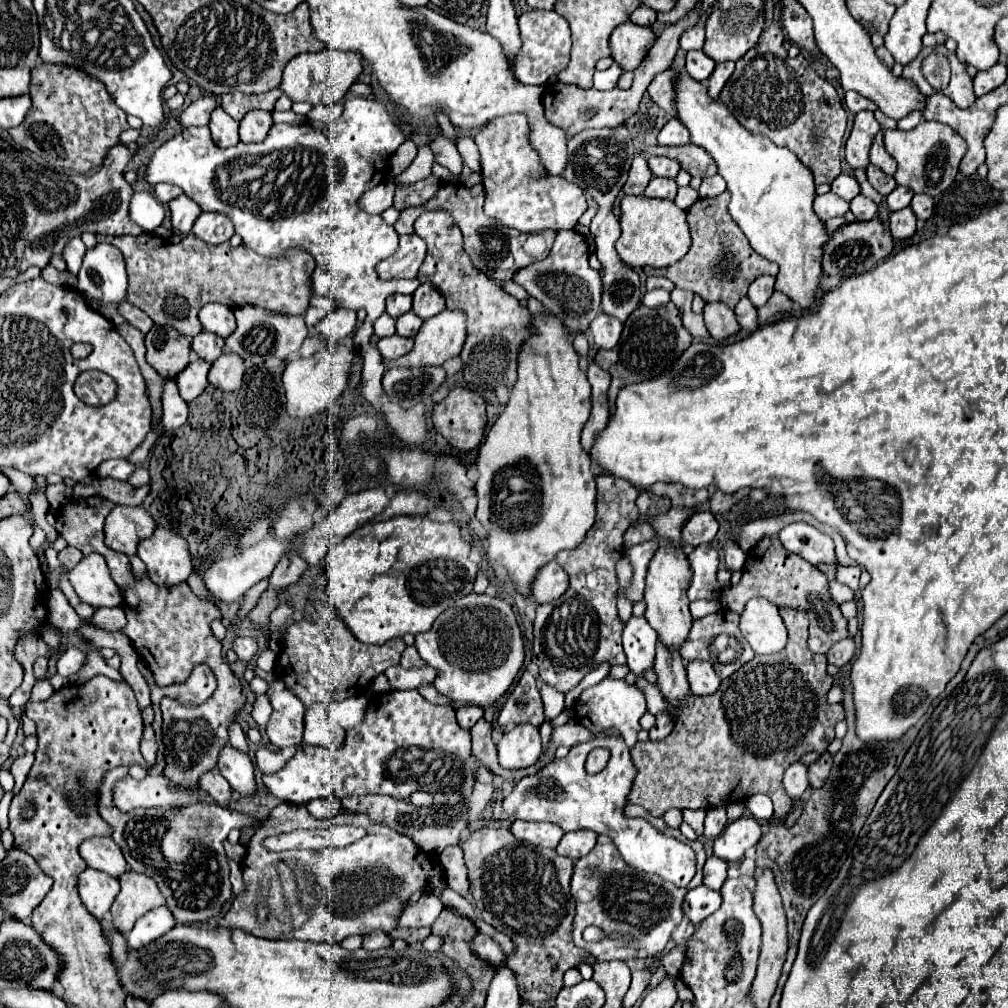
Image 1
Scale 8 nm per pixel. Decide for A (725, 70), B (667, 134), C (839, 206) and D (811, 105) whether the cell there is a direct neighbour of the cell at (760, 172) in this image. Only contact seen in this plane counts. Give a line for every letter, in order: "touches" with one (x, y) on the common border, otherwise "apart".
A: touches (707, 92)
B: touches (685, 126)
C: touches (815, 211)
D: touches (768, 138)

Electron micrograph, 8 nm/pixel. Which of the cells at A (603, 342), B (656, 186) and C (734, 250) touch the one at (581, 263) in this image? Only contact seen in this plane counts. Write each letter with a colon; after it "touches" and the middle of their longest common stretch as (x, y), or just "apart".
A: touches (592, 320)
B: apart
C: apart

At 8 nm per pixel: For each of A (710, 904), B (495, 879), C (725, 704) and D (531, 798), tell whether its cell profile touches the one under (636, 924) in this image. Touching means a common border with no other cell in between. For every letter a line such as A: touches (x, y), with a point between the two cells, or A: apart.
A: touches (684, 896)
B: touches (573, 917)
C: touches (655, 816)
D: touches (643, 871)

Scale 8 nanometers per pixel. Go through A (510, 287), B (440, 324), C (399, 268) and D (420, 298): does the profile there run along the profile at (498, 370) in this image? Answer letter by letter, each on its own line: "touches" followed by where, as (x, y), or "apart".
A: touches (507, 292)
B: touches (466, 324)
C: touches (426, 251)
D: touches (437, 290)

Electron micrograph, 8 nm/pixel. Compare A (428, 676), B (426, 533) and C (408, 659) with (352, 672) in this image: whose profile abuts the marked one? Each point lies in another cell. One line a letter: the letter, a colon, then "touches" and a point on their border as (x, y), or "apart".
A: touches (391, 667)
B: touches (352, 632)
C: touches (401, 654)

